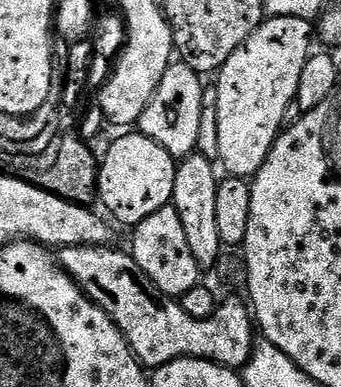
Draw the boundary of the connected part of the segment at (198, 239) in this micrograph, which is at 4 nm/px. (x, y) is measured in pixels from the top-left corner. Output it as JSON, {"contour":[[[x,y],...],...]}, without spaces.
{"contour":[[[194,152],[177,162],[177,175],[171,204],[179,212],[179,220],[183,220],[183,232],[187,235],[187,244],[195,255],[195,260],[205,272],[212,271],[216,267],[223,253],[223,243],[215,217],[215,192],[218,181],[218,167],[199,153]]]}

